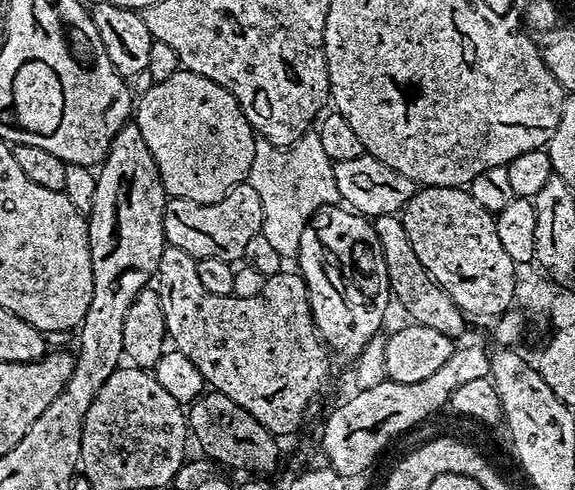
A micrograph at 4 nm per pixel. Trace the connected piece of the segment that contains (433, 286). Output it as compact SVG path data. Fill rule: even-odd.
M387 213L375 218L376 234L382 243L382 255L386 259L386 275L391 296L409 313L411 320L422 327L434 327L442 335L453 339L464 329L466 314L459 309L446 295L446 291L435 279L428 274L426 267L414 255L414 247L410 247L410 235L406 235L403 220L397 214Z

